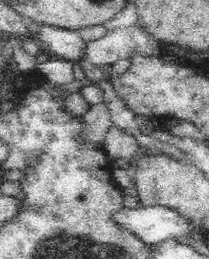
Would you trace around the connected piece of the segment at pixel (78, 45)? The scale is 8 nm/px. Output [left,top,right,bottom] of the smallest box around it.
[39,25,85,62]

